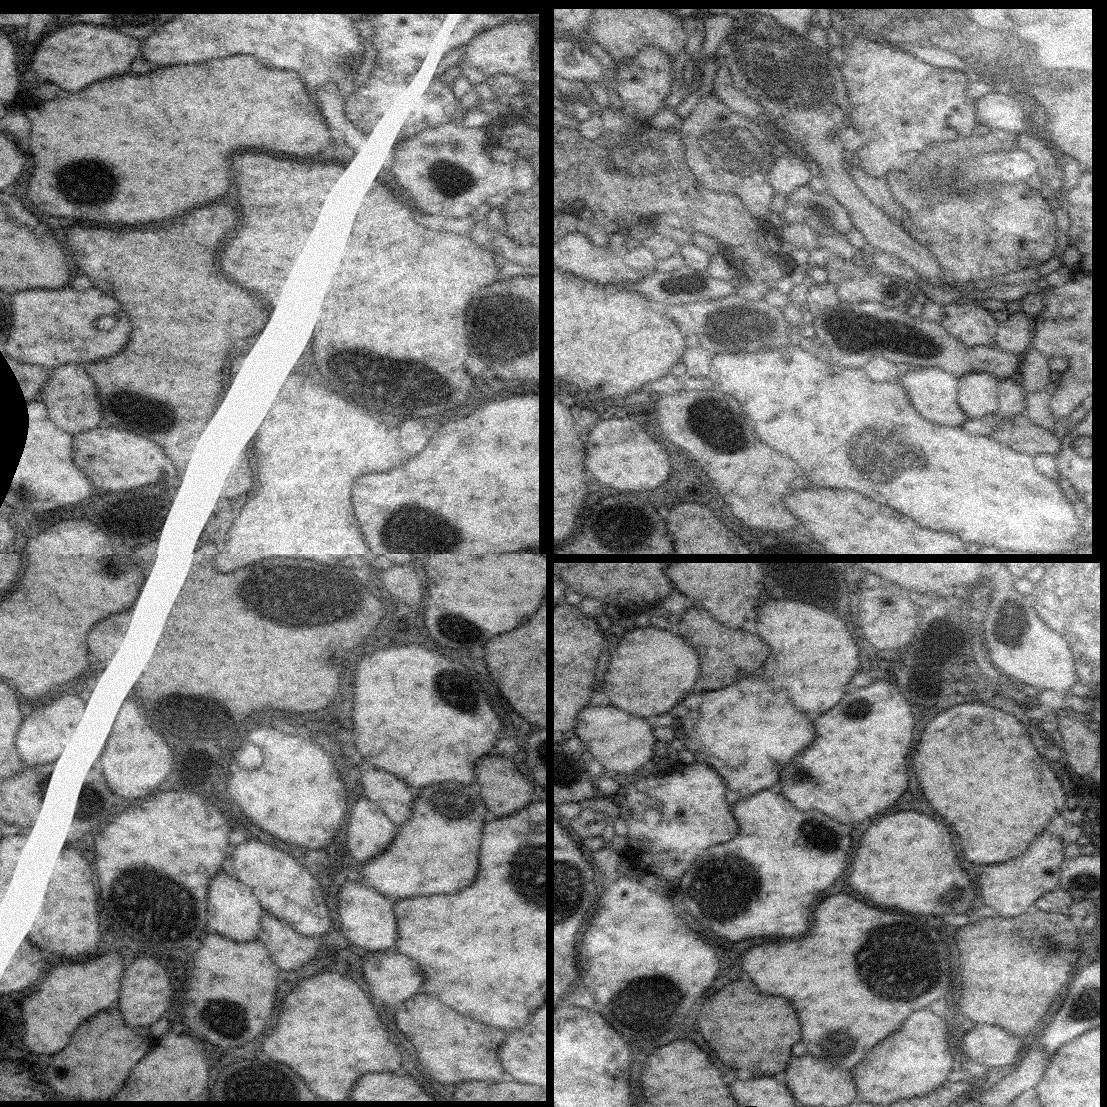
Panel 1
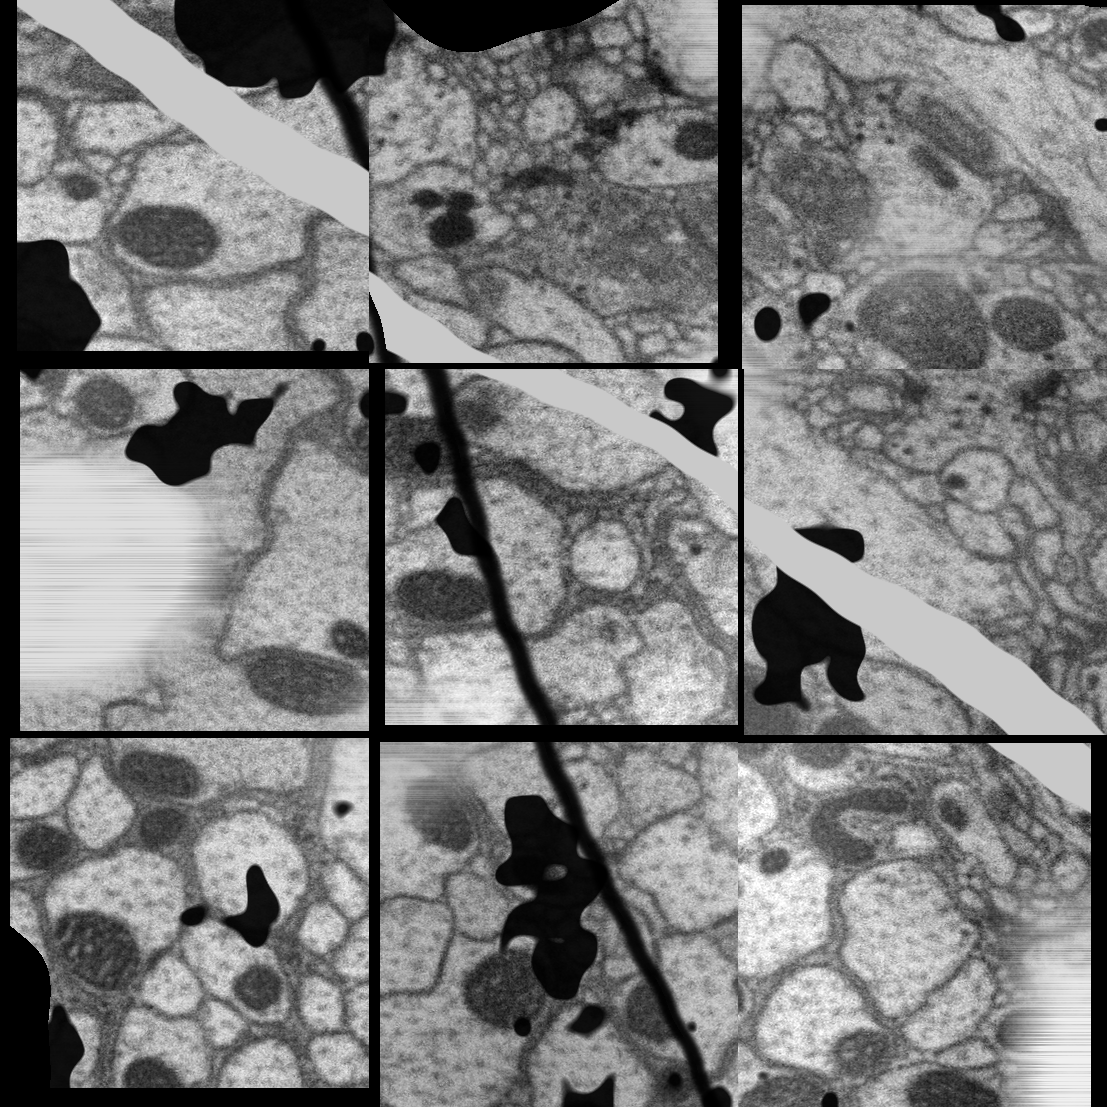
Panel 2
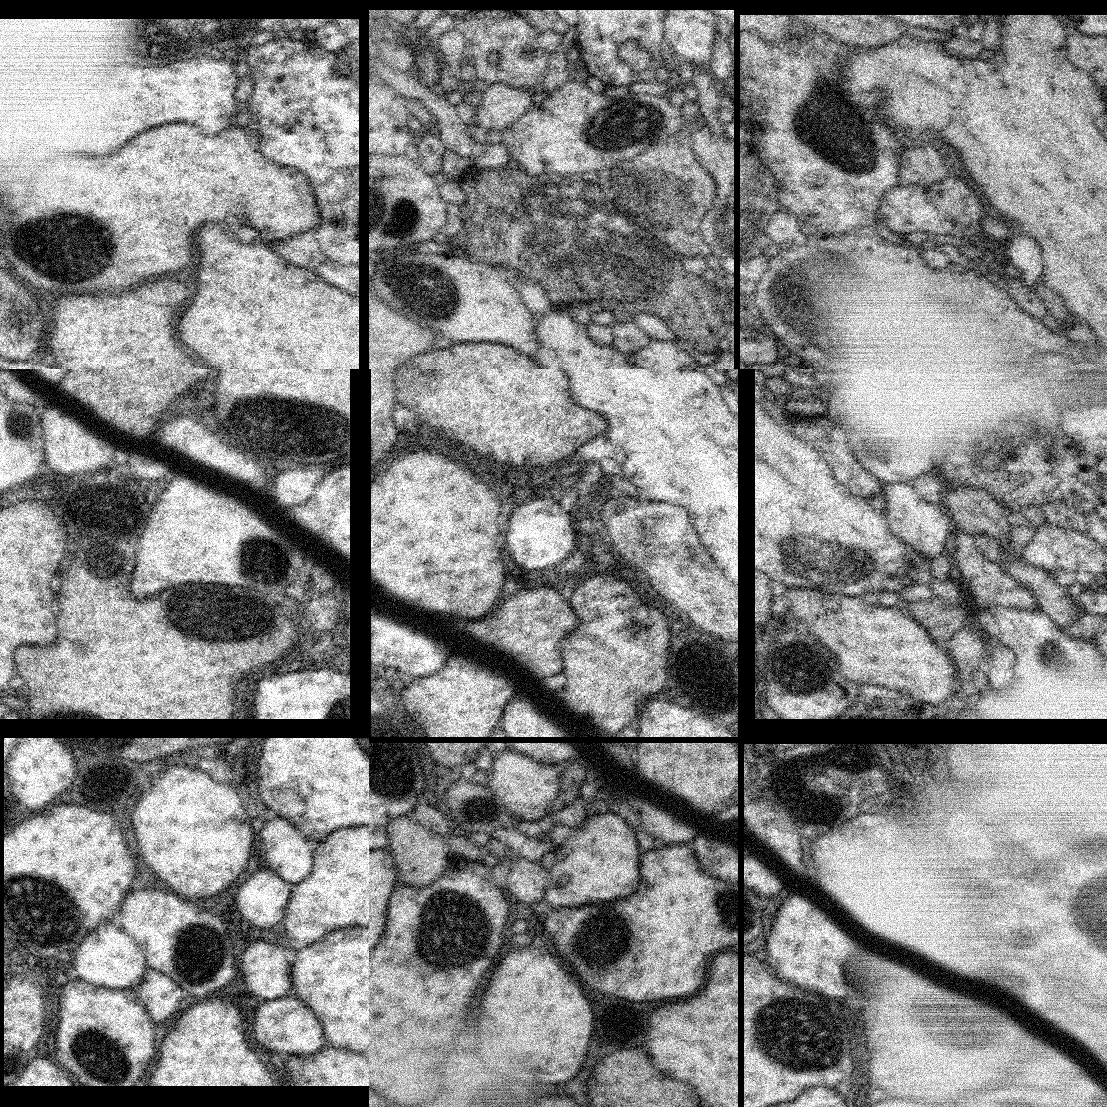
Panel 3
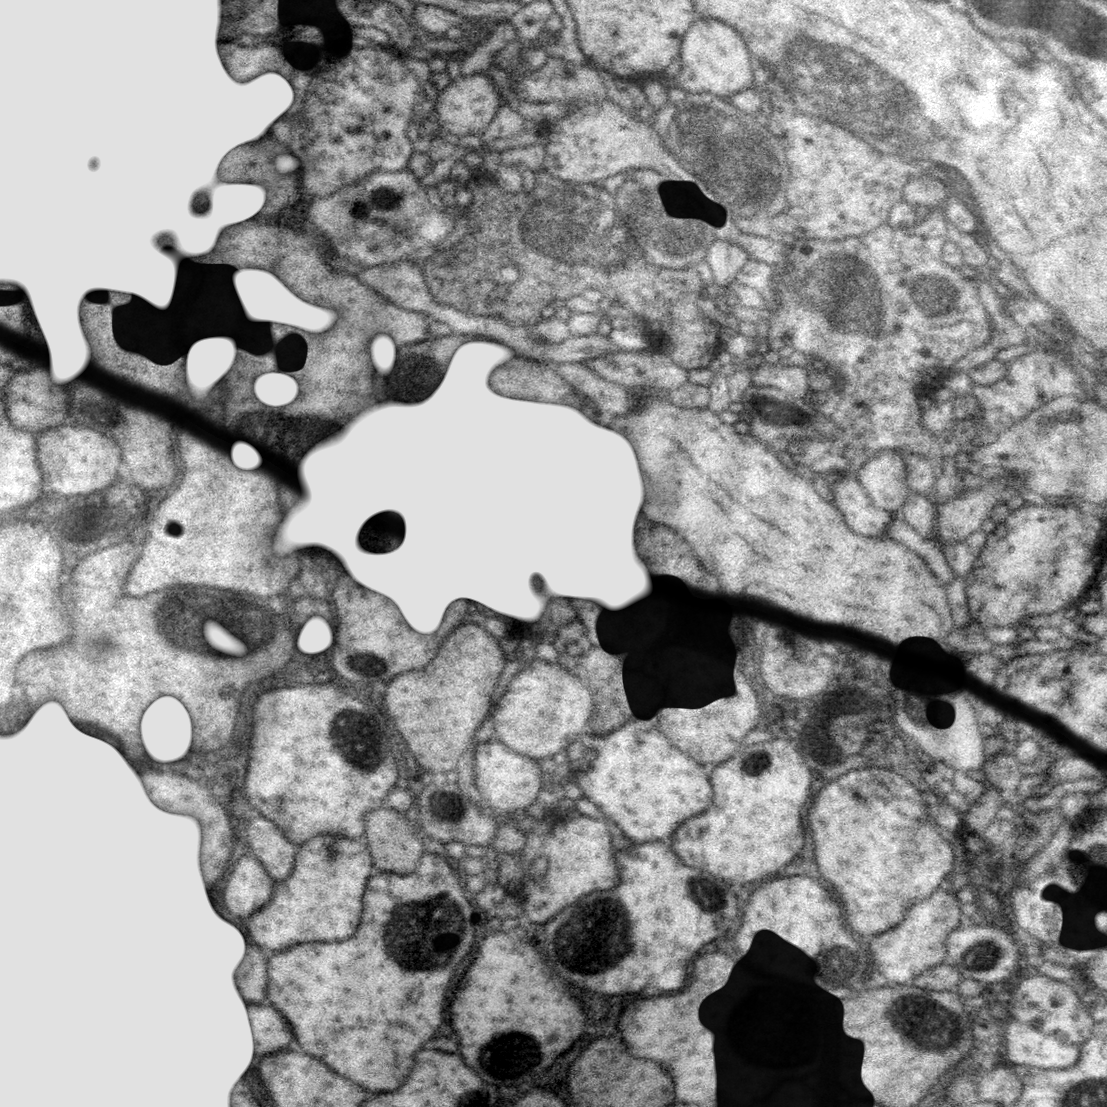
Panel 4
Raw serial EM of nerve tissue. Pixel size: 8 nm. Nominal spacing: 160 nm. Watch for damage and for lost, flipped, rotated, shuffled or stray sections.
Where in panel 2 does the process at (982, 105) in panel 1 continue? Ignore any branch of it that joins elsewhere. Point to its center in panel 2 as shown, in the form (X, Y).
(1025, 207)

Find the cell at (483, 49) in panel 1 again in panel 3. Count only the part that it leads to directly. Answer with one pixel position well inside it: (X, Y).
(501, 107)

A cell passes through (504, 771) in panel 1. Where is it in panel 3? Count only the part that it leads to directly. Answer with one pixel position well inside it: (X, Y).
(422, 856)

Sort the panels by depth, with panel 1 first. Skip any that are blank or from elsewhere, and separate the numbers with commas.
1, 4, 2, 3

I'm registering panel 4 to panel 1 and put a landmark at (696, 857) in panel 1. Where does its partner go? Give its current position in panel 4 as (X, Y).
(569, 903)

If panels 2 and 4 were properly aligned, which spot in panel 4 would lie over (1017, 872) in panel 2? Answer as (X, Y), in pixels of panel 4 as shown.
(992, 778)

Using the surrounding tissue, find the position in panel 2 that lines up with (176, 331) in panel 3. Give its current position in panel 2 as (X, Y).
(296, 318)

